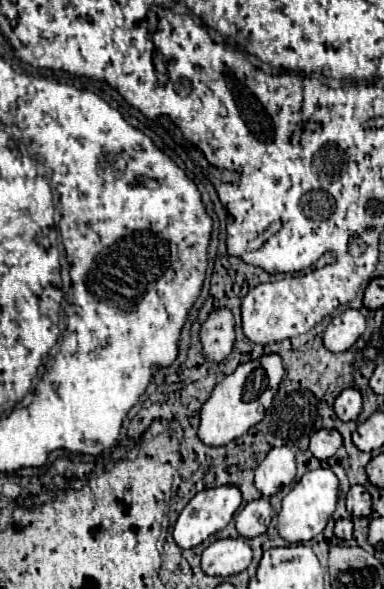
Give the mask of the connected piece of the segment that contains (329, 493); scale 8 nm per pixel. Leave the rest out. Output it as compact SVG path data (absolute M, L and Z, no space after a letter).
M318 468L306 472L300 482L290 490L290 494L282 500L282 510L278 514L278 532L286 542L308 542L318 536L324 528L328 518L336 510L338 500L338 478L330 468Z

